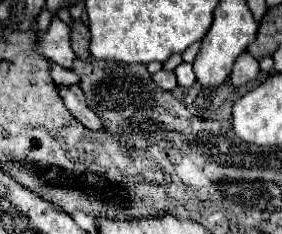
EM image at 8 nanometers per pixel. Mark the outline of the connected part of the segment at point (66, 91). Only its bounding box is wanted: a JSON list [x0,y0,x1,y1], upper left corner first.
[56,86,102,130]

